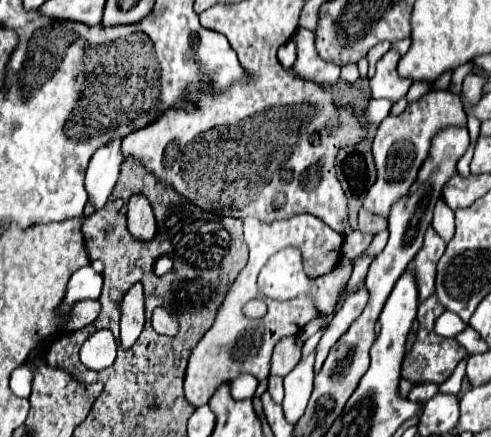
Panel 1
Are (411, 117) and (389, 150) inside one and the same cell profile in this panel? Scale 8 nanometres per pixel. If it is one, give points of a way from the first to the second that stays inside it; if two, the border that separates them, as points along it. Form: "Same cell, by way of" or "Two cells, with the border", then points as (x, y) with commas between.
Same cell, by way of (392, 150)

